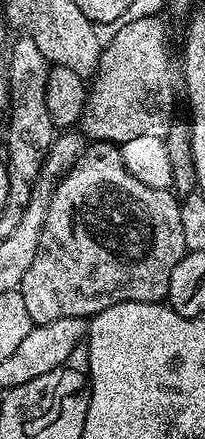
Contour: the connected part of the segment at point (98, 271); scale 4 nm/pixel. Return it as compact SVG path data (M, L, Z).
M98 141L85 148L78 163L58 183L54 199L50 199L50 211L46 211L46 227L42 227L38 255L34 255L34 263L30 263L30 271L26 271L19 290L22 299L26 299L26 311L30 311L33 325L71 317L90 319L95 313L123 301L160 303L168 296L172 268L183 259L185 252L176 193L138 183L126 171L119 148Z

